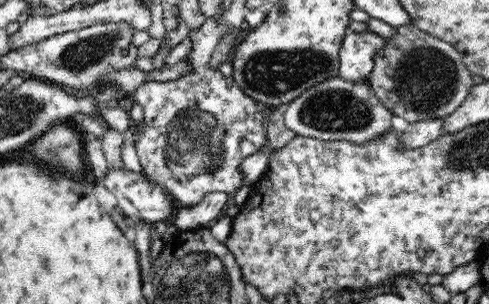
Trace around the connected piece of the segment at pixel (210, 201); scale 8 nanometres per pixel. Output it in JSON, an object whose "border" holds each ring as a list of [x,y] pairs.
{"border":[[[222,191],[208,193],[200,203],[179,210],[177,227],[181,230],[209,228],[225,215],[225,210],[232,203],[232,194]]]}

